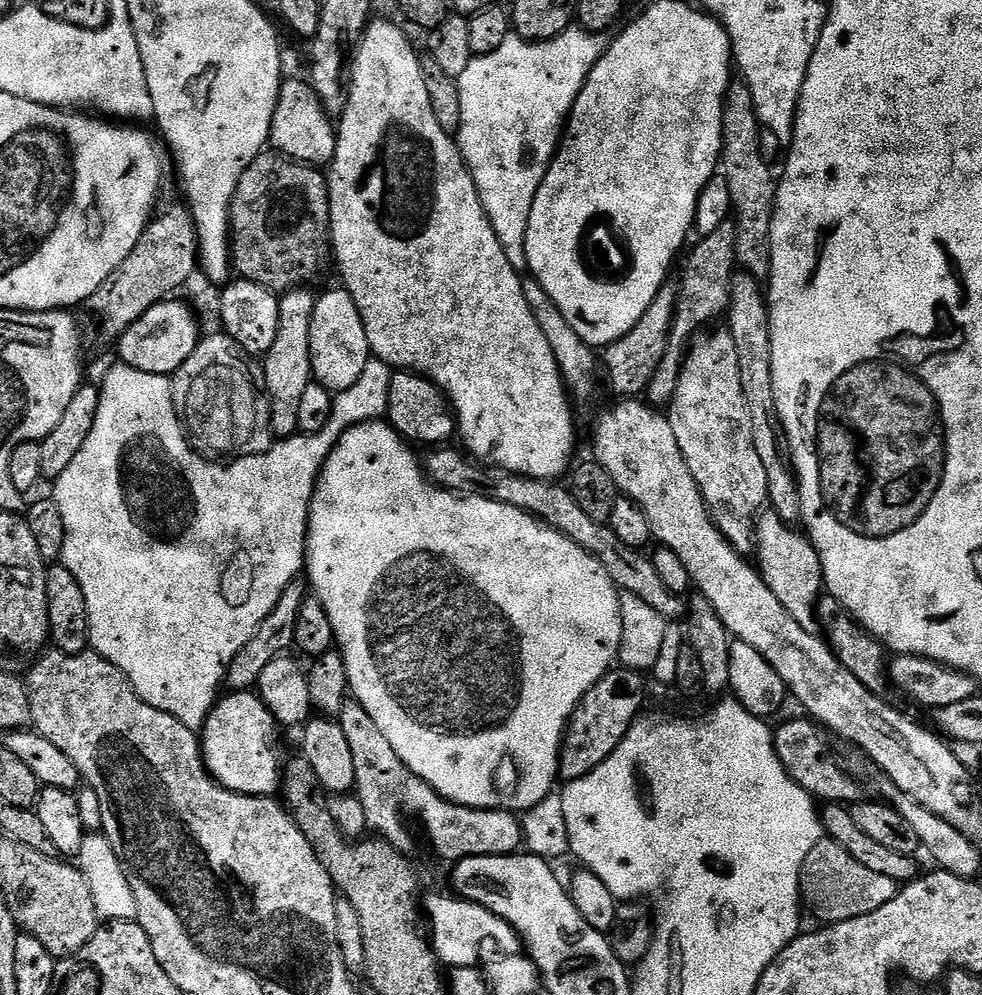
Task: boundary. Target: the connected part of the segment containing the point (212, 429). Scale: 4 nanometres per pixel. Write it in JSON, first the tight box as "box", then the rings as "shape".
{"box":[170,335,269,458],"shape":[[[205,335],[197,344],[194,354],[190,354],[190,358],[186,358],[186,362],[182,362],[180,369],[170,377],[172,401],[179,423],[188,427],[193,440],[191,443],[201,453],[216,458],[239,458],[267,452],[269,437],[260,436],[262,396],[257,381],[256,384],[252,381],[252,372],[247,364],[249,361],[228,335],[219,335]]]}

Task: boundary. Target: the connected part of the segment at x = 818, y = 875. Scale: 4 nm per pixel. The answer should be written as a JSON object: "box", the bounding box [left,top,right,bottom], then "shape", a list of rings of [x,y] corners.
{"box":[800,838,897,925],"shape":[[[827,838],[811,848],[800,871],[801,901],[805,909],[809,909],[820,920],[818,922],[825,925],[837,924],[868,914],[870,910],[878,910],[878,906],[886,906],[886,902],[890,902],[897,891],[896,881],[885,878],[883,874],[874,874],[874,870],[866,870],[862,862],[850,858],[842,846]]]}

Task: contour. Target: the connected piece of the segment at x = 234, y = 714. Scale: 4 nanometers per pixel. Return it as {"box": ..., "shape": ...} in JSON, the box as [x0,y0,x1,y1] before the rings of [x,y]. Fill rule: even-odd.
{"box":[204,691,282,797],"shape":[[[229,691],[227,695],[217,699],[204,723],[204,764],[213,780],[232,792],[271,797],[279,789],[282,779],[282,760],[276,757],[276,736],[272,733],[277,731],[278,725],[255,691]]]}

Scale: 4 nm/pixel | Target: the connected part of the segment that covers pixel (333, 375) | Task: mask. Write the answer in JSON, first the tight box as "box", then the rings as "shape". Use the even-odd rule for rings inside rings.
{"box":[308,286,370,394],"shape":[[[336,286],[333,292],[317,299],[310,326],[308,353],[312,363],[312,380],[332,394],[354,386],[354,382],[358,382],[358,374],[366,370],[370,353],[364,323],[354,306],[354,300],[343,287]]]}

